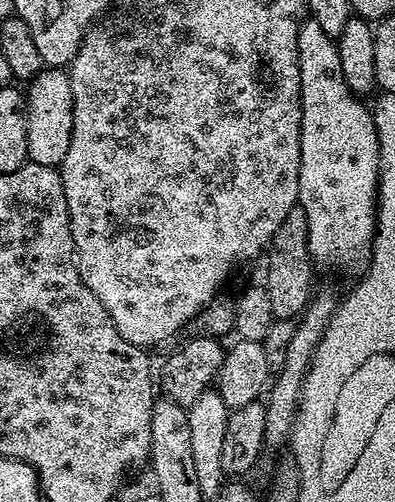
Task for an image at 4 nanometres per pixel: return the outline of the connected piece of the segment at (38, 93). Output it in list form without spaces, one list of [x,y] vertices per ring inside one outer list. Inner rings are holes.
[[[44,68],[26,87],[25,105],[28,159],[42,166],[62,167],[73,132],[73,88],[68,71],[63,68]]]

